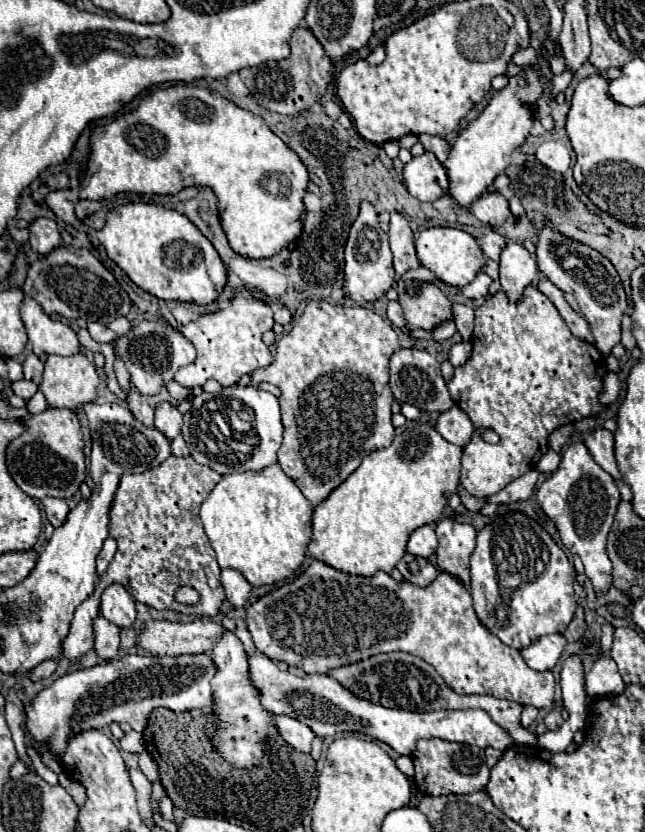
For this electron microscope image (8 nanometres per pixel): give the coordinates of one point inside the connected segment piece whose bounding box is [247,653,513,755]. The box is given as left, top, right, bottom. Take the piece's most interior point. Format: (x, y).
(325, 707)

